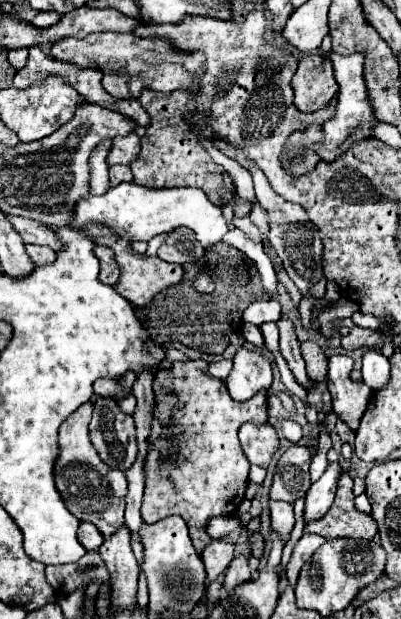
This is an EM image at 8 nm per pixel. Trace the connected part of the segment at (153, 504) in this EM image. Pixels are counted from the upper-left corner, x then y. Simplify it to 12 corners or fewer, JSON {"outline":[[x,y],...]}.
{"outline":[[204,361],[154,377],[142,519],[180,515],[198,553],[206,523],[248,487],[238,403]]}

